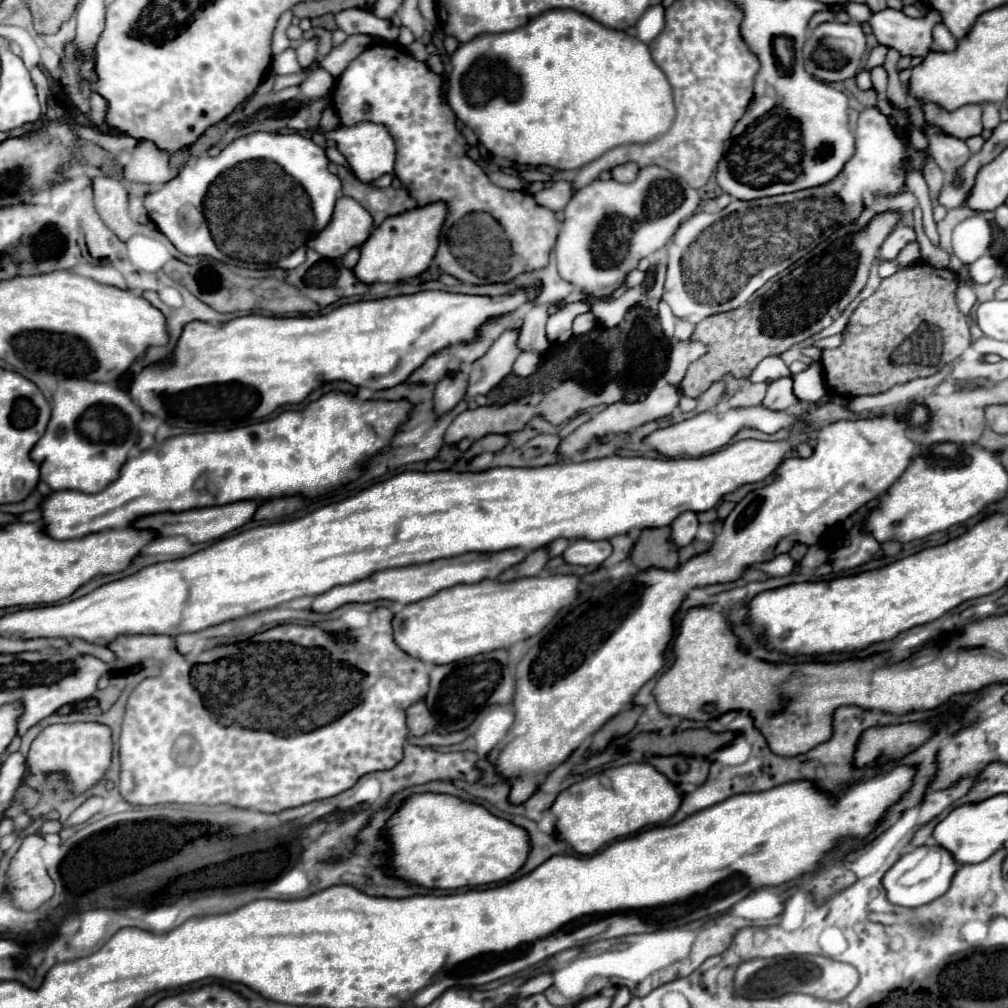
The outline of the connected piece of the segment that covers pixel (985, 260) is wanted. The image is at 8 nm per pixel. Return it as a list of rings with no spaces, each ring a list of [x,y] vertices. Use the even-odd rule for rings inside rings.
[[[988,254],[970,264],[970,278],[972,278],[976,284],[986,284],[986,282],[990,282],[996,274],[998,274],[998,264],[996,264],[996,260],[994,260],[992,256],[988,256]]]

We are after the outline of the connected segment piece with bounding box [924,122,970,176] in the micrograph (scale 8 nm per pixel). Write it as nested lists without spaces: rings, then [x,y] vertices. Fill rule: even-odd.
[[[926,122],[924,124],[924,136],[928,140],[928,150],[930,150],[932,158],[948,176],[952,176],[954,170],[970,158],[968,146],[960,138],[944,134],[942,128],[936,124]]]

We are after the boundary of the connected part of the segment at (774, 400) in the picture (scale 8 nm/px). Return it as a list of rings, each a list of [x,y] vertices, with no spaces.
[[[778,378],[774,382],[770,382],[768,392],[762,400],[764,408],[770,408],[772,412],[784,412],[784,410],[792,410],[798,406],[794,394],[792,394],[792,380],[790,378]]]

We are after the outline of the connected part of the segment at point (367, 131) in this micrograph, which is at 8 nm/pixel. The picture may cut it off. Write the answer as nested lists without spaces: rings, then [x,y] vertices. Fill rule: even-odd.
[[[362,122],[362,124],[354,124],[354,126],[338,124],[332,130],[324,130],[324,128],[318,126],[316,132],[322,134],[326,140],[336,142],[336,148],[346,158],[350,172],[356,176],[356,180],[360,180],[364,184],[374,182],[380,176],[390,174],[394,170],[396,144],[394,144],[394,138],[390,136],[390,132],[384,124],[374,124],[374,122]]]

